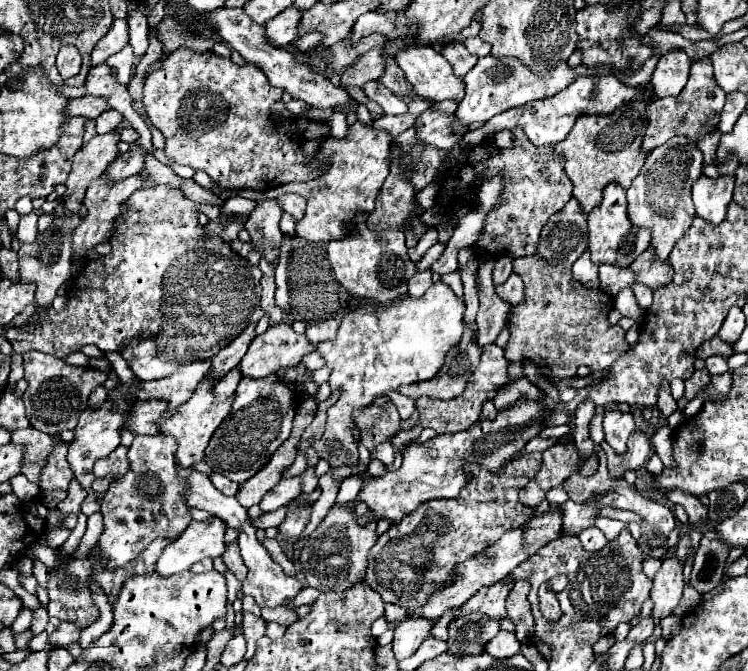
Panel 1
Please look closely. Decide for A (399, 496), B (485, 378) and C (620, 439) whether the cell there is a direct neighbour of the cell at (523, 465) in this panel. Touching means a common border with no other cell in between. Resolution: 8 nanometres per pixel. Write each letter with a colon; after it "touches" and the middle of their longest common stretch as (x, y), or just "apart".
A: touches (435, 500)
B: apart
C: apart

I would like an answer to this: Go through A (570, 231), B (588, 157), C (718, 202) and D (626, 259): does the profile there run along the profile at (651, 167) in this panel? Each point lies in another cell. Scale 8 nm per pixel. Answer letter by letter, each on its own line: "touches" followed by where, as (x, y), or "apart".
A: apart
B: touches (639, 171)
C: touches (691, 194)
D: touches (633, 222)

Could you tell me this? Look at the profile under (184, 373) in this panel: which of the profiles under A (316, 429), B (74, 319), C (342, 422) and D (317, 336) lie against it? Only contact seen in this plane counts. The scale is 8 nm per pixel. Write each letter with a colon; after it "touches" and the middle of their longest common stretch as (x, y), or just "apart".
A: apart
B: touches (176, 369)
C: apart
D: apart

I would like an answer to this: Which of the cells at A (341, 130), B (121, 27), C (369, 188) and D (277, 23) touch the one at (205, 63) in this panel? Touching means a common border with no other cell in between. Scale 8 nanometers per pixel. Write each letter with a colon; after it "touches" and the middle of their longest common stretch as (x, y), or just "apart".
A: touches (330, 128)
B: apart
C: touches (302, 181)
D: apart

